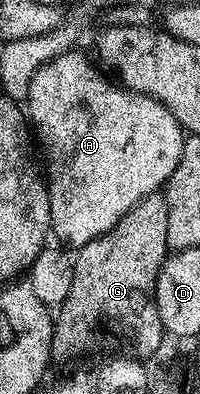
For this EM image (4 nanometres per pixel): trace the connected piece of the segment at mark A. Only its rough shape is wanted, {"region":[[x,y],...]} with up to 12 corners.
{"region":[[91,57],[40,66],[53,239],[74,250],[165,185],[183,128]]}

